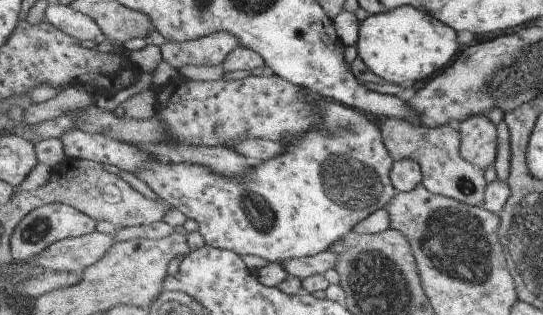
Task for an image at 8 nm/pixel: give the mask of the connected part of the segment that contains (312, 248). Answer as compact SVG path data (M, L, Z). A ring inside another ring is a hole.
M319 99L315 107L321 111L321 123L315 129L299 135L297 139L289 139L285 146L289 151L285 155L256 162L253 171L235 179L215 173L205 165L163 163L163 160L139 147L131 147L129 143L104 134L86 133L79 128L65 131L62 141L68 158L110 164L141 179L157 196L171 203L187 219L196 220L206 244L235 251L238 255L254 255L268 262L283 263L289 259L311 257L332 250L339 239L353 232L369 215L388 207L393 197L400 193L390 178L395 159L385 147L377 120L372 115L337 101Z

